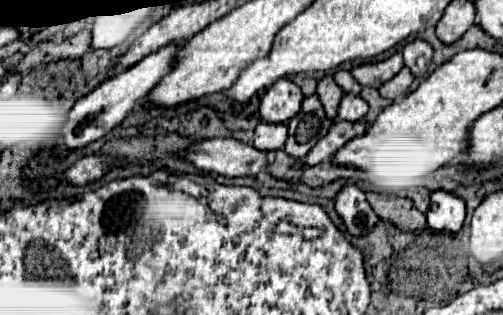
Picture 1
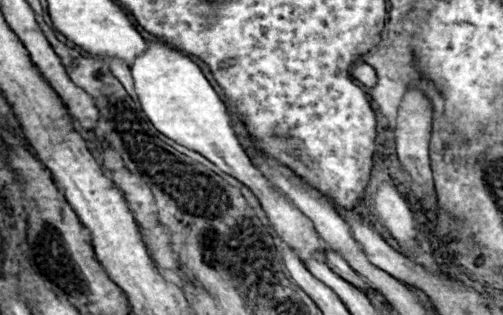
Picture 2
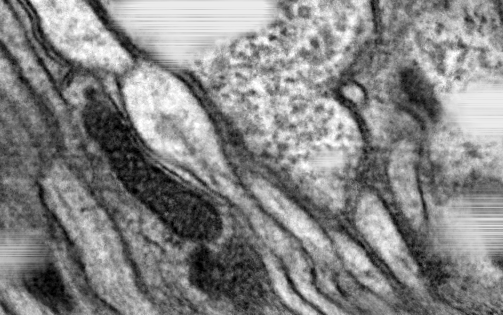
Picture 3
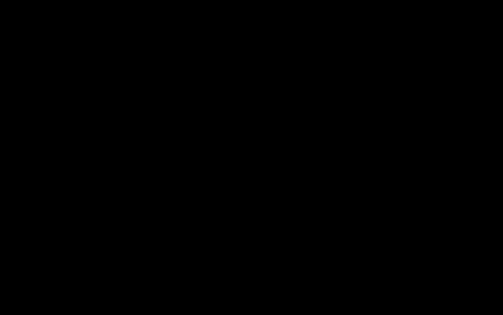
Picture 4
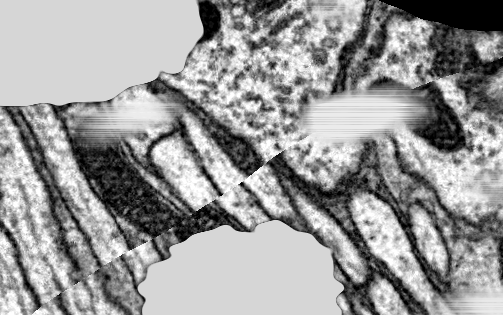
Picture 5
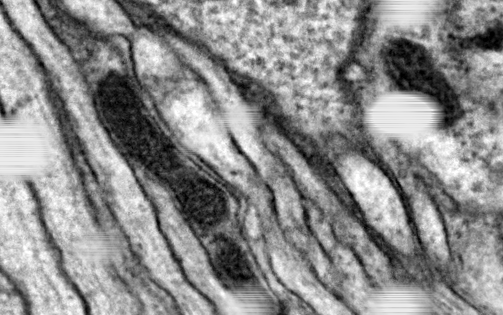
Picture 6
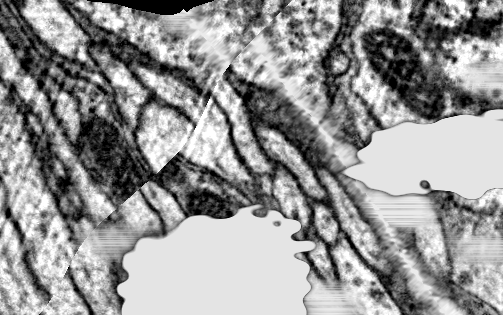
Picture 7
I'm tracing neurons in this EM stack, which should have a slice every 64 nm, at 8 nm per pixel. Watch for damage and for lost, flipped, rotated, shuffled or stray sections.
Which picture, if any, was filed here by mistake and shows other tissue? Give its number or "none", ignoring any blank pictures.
1

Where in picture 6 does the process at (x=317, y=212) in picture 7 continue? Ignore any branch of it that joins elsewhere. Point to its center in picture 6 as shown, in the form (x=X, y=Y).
(x=321, y=228)

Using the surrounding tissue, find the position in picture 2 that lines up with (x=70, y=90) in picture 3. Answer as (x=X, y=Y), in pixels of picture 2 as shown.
(x=79, y=73)

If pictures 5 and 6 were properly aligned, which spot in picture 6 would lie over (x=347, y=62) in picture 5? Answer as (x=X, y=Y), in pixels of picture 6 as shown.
(x=369, y=23)

